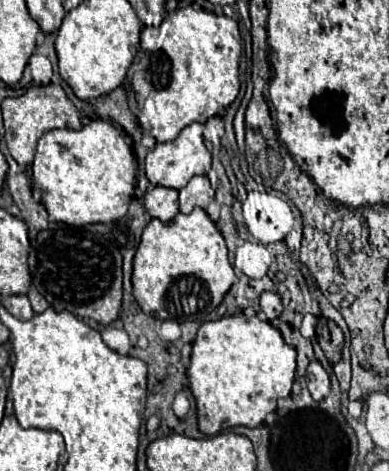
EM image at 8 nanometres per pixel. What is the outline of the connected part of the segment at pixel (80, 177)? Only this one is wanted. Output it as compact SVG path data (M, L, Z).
M93 119L82 130L50 130L38 140L32 163L33 184L40 188L50 220L70 226L114 222L126 216L136 188L136 164L122 132L111 121Z

